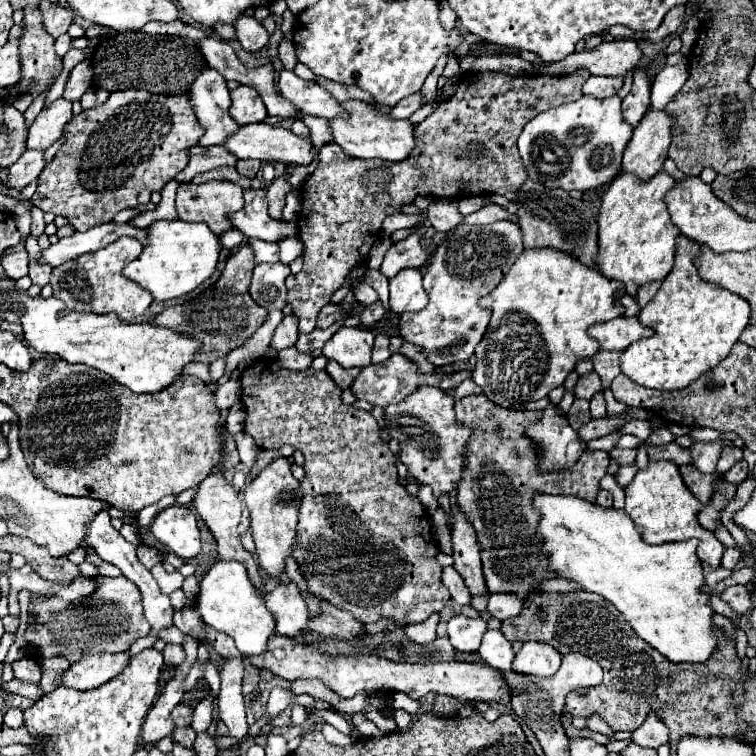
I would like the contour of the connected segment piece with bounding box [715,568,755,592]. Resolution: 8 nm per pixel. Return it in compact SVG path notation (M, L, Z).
M741 568L741 570L733 572L733 576L731 576L731 578L727 578L727 580L723 580L723 582L719 582L719 584L715 586L715 590L717 590L717 592L721 592L721 590L725 590L725 588L733 586L733 584L749 584L753 578L755 578L755 570L753 570L753 568Z

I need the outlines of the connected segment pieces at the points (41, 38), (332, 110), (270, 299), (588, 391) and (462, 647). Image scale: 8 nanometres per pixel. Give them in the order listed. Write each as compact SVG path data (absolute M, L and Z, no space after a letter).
M27 6L25 8L25 32L23 32L23 40L19 40L21 44L21 60L23 60L23 80L31 80L33 86L29 90L29 94L33 94L35 98L47 88L47 82L55 80L61 72L61 60L55 54L55 38L47 34L45 26L43 26L43 14L39 6Z
M281 70L279 74L279 92L291 100L299 112L321 116L321 118L345 118L349 112L317 82L301 80L295 72Z
M275 262L275 264L259 264L253 270L253 278L249 284L251 298L265 308L279 308L283 310L287 304L287 290L285 278L289 276L289 266Z
M591 372L587 376L581 376L577 386L575 386L575 398L585 398L591 400L597 392L601 392L601 378L597 372Z
M453 616L449 620L449 640L459 652L477 652L481 638L487 632L487 620Z

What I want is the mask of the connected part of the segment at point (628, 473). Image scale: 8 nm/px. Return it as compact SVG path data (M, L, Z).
M633 462L633 464L625 464L625 466L621 466L619 468L619 472L617 472L617 480L619 480L619 486L621 488L625 488L631 480L633 480L633 476L637 474L637 464Z

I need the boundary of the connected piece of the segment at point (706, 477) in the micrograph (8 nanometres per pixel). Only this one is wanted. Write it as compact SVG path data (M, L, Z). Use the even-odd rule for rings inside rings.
M693 464L681 466L679 470L681 470L681 476L683 476L687 488L695 494L695 498L699 498L703 504L707 504L707 502L711 500L713 492L715 492L713 484L715 484L715 480L717 480L721 474L717 474L717 472L713 472L713 474L703 474L703 472L699 472Z

